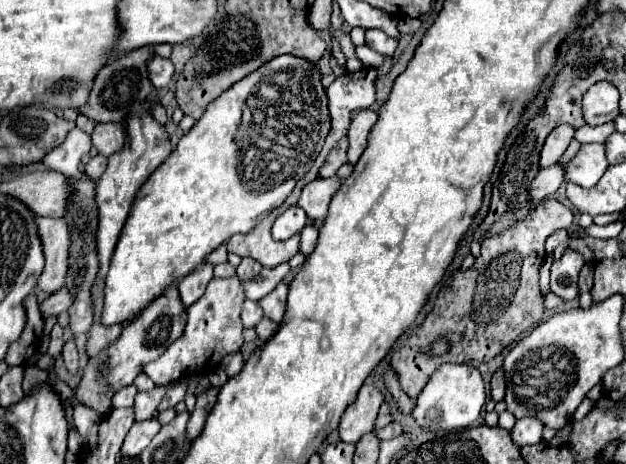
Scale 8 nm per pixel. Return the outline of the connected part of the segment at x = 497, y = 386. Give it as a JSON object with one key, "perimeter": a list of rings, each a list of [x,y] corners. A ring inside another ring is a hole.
{"perimeter":[[[498,369],[492,379],[490,379],[490,397],[494,401],[502,401],[504,399],[504,391],[506,391],[506,383],[504,383],[504,373]]]}

